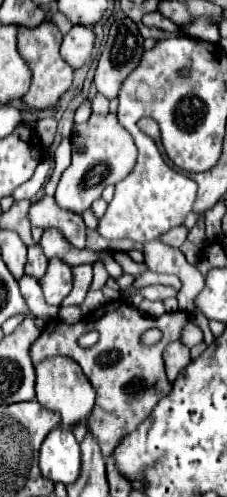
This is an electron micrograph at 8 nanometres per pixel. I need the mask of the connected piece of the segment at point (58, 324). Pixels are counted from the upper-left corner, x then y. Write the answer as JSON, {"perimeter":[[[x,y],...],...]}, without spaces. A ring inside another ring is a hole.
{"perimeter":[[[118,299],[112,303],[104,303],[96,311],[88,313],[76,325],[68,325],[58,319],[46,323],[42,335],[34,341],[34,345],[30,349],[30,357],[32,357],[32,363],[38,363],[46,357],[66,355],[82,367],[84,375],[90,379],[90,383],[96,389],[96,403],[94,403],[90,419],[88,419],[88,429],[98,439],[104,457],[108,457],[126,435],[136,431],[136,425],[140,425],[142,419],[150,417],[154,405],[164,395],[168,395],[172,385],[166,379],[162,353],[168,347],[168,343],[180,339],[182,329],[188,321],[190,321],[190,317],[184,311],[164,313],[162,317],[152,319],[152,317],[140,313],[130,303]],[[92,327],[100,333],[100,341],[94,347],[82,349],[78,345],[78,337],[82,333],[90,331]],[[148,329],[162,331],[162,339],[156,345],[142,345],[142,333]]]}

